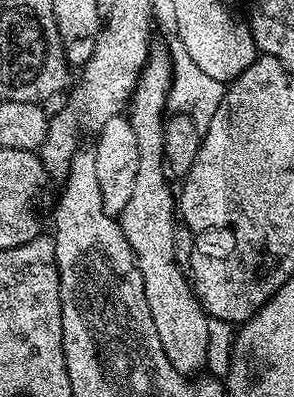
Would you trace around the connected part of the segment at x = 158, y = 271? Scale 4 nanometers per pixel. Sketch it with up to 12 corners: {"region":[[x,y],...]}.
{"region":[[147,57],[128,117],[140,164],[117,219],[172,368],[206,364],[210,318],[174,255],[162,127],[174,64]]}

